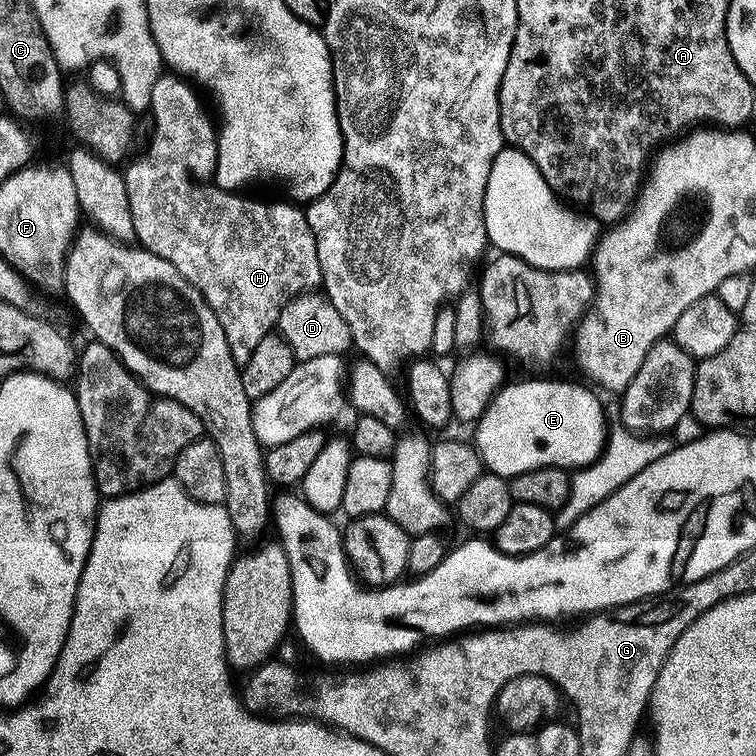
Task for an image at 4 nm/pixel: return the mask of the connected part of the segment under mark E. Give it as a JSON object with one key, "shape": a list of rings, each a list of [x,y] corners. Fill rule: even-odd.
{"shape":[[[564,380],[511,384],[500,389],[474,428],[474,447],[491,475],[515,478],[543,468],[579,470],[589,468],[604,453],[610,423],[604,417],[603,402],[591,387],[567,384]],[[591,444],[593,453],[588,452]]]}

